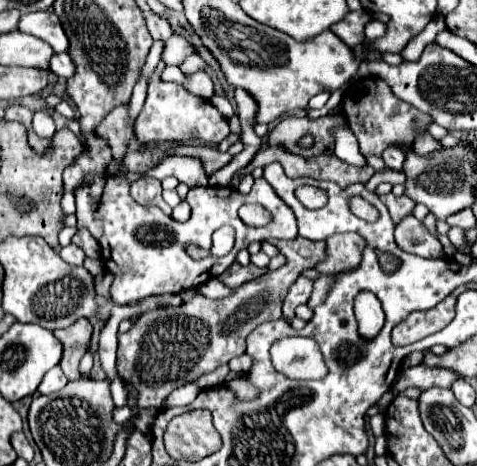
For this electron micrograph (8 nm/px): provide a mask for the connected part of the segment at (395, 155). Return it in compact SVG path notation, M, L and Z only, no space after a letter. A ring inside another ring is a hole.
M387 147L383 151L383 159L385 159L385 165L391 167L391 169L403 169L403 161L405 161L405 151L401 147Z

